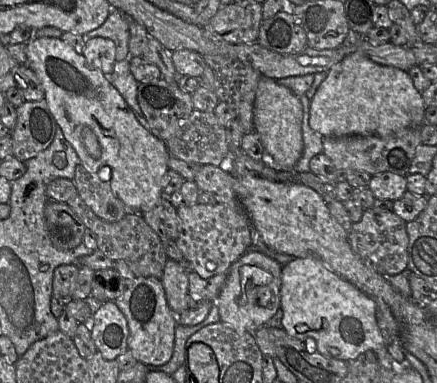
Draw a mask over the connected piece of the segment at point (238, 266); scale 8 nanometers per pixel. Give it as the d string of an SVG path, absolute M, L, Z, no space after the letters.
M248 250L227 271L226 281L215 300L220 322L248 332L255 332L266 326L269 319L281 308L281 280L281 264L257 250Z

